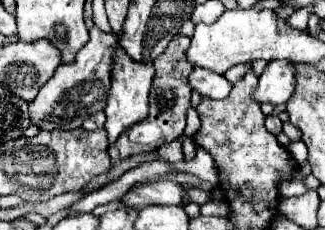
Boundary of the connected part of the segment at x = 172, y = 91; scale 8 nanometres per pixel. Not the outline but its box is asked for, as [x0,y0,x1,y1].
[109,36,193,162]

